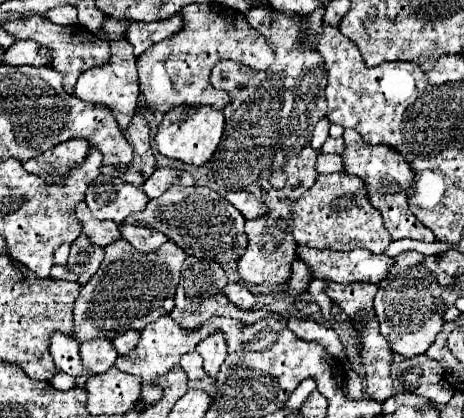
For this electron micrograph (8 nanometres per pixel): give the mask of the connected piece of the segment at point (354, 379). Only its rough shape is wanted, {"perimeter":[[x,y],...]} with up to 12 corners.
{"perimeter":[[347,374],[345,392],[350,400],[364,396],[362,379]]}

